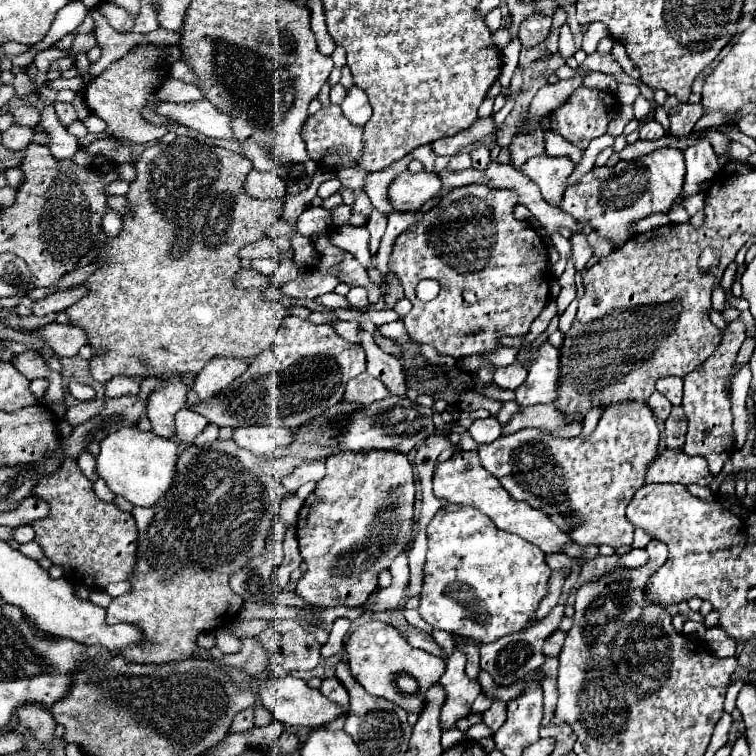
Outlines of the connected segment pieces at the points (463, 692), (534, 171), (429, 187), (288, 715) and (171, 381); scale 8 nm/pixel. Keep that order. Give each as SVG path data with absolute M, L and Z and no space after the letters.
M454 651L448 659L448 669L440 679L440 685L446 691L446 701L442 705L442 715L440 715L442 731L456 727L456 723L462 717L468 717L470 705L482 693L480 683L466 677L464 665L466 665L466 655L462 651Z
M536 155L528 159L520 171L540 187L546 203L558 207L566 191L566 179L570 177L570 171L574 171L574 163L568 157Z
M404 171L388 187L388 201L394 211L418 211L426 201L440 191L440 177L436 173Z
M284 677L284 679L274 679L274 681L260 681L260 679L250 679L252 685L258 687L258 695L262 699L262 703L274 713L274 717L278 721L282 721L284 725L306 725L306 727L322 727L334 719L338 719L340 715L348 713L346 709L342 709L338 703L332 703L330 699L326 699L318 689L310 689L302 679L296 677Z
M180 373L156 379L160 385L148 397L146 415L152 421L152 431L156 435L174 439L174 415L186 407L186 395L192 385L186 383Z

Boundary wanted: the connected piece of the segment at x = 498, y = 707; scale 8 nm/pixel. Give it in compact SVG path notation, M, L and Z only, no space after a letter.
M492 703L490 709L482 715L482 723L490 727L492 733L496 733L506 721L506 703Z

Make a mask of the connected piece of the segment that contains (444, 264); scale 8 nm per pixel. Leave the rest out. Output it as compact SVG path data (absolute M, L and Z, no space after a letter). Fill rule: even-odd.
M464 185L450 191L436 207L424 213L418 223L396 237L388 257L388 267L400 279L404 295L414 305L412 311L404 317L404 325L416 343L434 345L442 355L459 359L474 353L492 353L501 347L498 340L500 335L526 335L530 331L532 321L550 301L552 265L548 263L548 249L544 239L528 221L520 221L512 215L518 203L518 193L512 189ZM422 279L440 281L440 293L430 303L422 303L416 297L416 285ZM472 329L482 329L480 337L464 337L464 333Z

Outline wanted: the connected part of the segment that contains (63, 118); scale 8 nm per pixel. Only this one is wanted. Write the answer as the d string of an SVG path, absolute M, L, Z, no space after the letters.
M58 101L58 103L54 103L54 109L56 109L56 115L58 115L58 119L60 119L60 123L62 123L64 127L68 127L72 121L78 119L72 103L62 103L62 101Z

